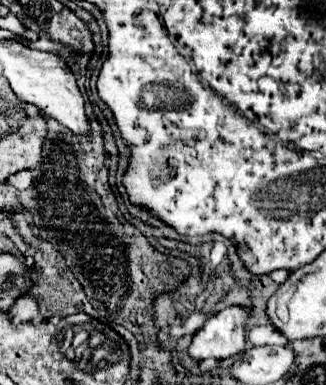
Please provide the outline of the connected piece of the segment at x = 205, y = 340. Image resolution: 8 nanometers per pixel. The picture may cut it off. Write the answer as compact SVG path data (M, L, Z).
M229 306L217 312L207 324L195 332L189 356L195 360L217 358L225 360L243 350L245 344L245 322L249 320L249 310L239 306Z

